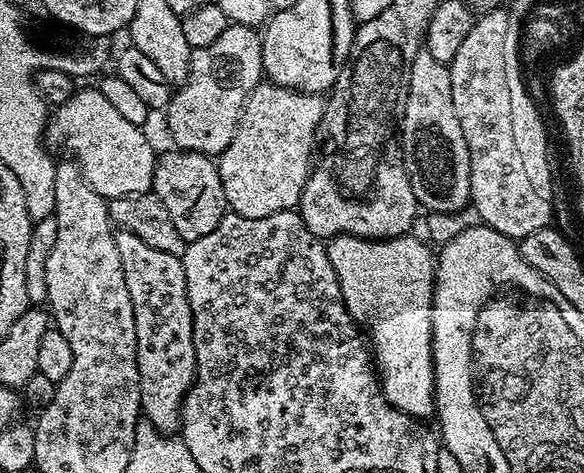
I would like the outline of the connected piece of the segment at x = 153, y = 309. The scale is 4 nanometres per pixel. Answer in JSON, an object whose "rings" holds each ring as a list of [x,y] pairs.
{"rings":[[[115,231],[118,260],[122,260],[122,272],[126,276],[126,292],[130,292],[130,304],[134,304],[134,328],[136,329],[136,355],[140,373],[140,408],[143,417],[155,430],[169,436],[180,429],[180,406],[186,392],[196,378],[196,357],[192,343],[192,313],[186,292],[186,272],[181,255],[158,252],[150,248],[134,232]]]}

